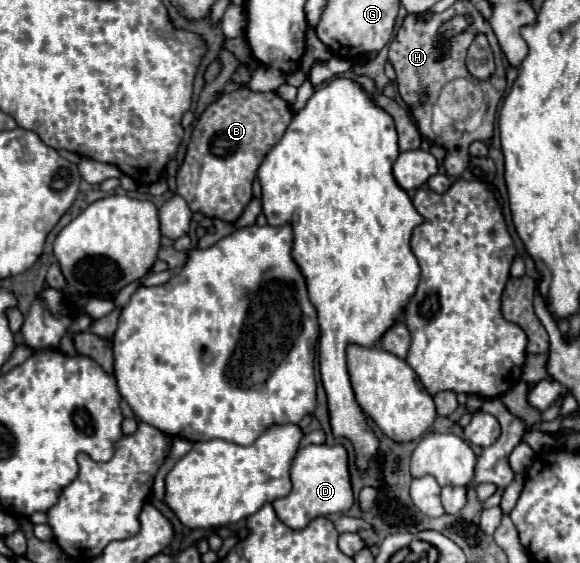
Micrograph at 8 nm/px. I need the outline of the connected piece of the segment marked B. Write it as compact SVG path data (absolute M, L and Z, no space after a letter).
M242 88L222 94L202 112L192 130L186 158L176 172L176 192L194 212L236 222L252 198L252 180L258 166L266 158L266 152L282 140L290 120L290 104L276 92L260 94Z

